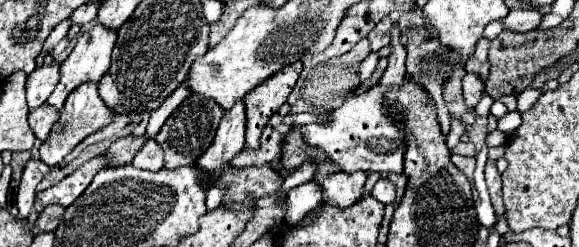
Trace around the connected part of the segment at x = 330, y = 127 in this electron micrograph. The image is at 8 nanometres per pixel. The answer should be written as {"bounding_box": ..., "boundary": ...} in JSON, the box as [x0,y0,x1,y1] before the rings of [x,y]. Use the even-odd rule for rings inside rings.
{"bounding_box":[302,25,406,173],"boundary":[[[394,25],[392,29],[392,55],[388,57],[388,69],[384,71],[380,83],[372,87],[370,91],[362,95],[352,95],[344,101],[342,107],[330,111],[326,115],[326,123],[312,123],[302,125],[302,135],[308,145],[324,149],[330,159],[340,165],[342,171],[354,173],[354,171],[380,171],[380,173],[402,173],[404,171],[404,129],[398,125],[398,121],[390,115],[390,107],[386,105],[386,93],[390,89],[400,87],[404,81],[404,61],[406,61],[406,49],[400,43],[400,29]]]}

